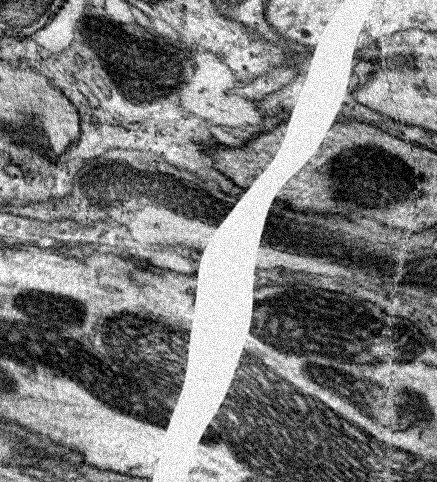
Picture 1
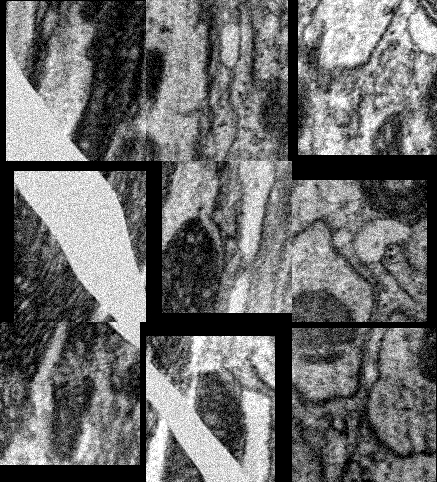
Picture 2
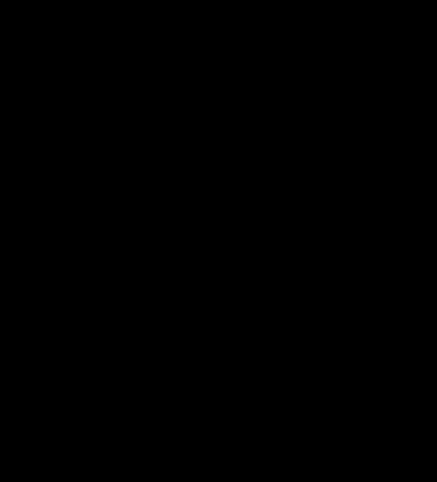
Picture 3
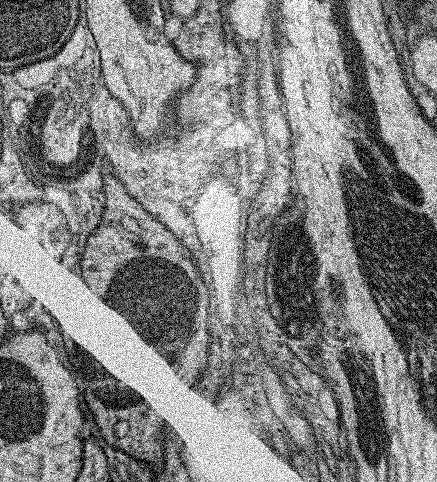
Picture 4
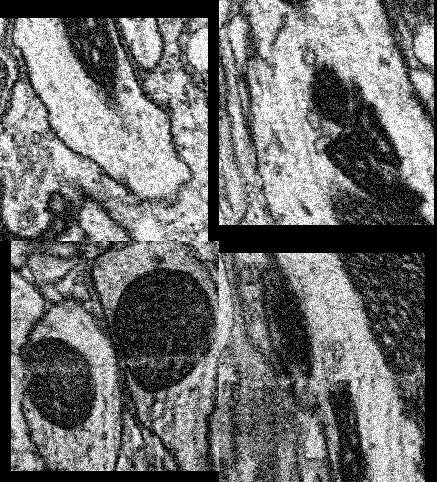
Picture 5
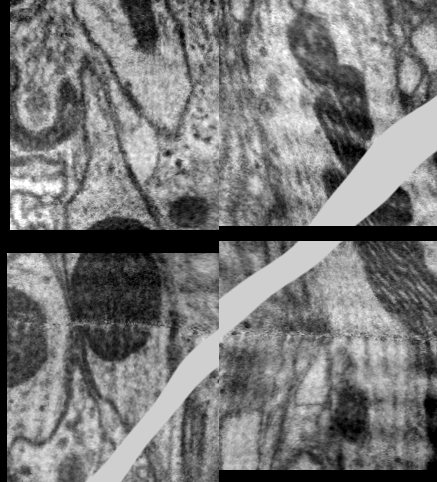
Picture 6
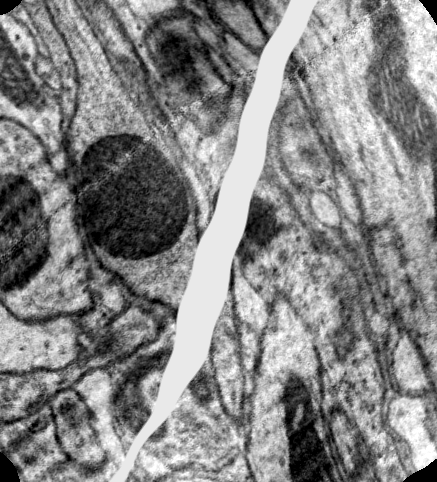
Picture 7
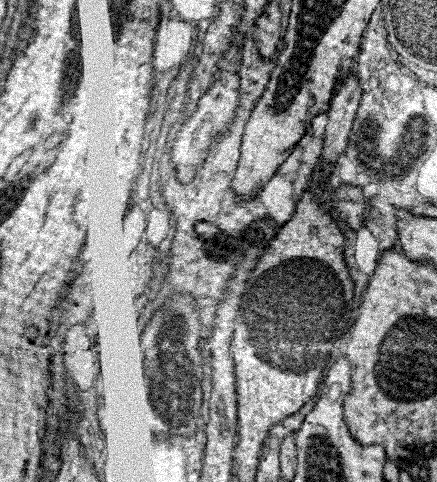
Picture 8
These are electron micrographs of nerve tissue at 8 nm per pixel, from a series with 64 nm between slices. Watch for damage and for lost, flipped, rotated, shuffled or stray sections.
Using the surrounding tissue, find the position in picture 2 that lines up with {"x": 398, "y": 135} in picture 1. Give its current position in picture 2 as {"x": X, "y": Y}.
{"x": 368, "y": 337}

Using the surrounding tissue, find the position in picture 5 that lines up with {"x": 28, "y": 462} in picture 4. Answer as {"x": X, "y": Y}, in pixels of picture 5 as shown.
{"x": 81, "y": 447}

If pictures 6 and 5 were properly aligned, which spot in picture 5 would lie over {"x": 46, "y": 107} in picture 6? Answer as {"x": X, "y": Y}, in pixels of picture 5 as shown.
{"x": 34, "y": 213}

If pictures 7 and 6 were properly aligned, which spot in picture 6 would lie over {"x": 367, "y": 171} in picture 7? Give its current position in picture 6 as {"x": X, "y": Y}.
{"x": 307, "y": 205}

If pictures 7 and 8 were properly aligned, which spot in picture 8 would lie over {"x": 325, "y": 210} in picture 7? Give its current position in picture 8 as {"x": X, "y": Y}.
{"x": 158, "y": 225}

